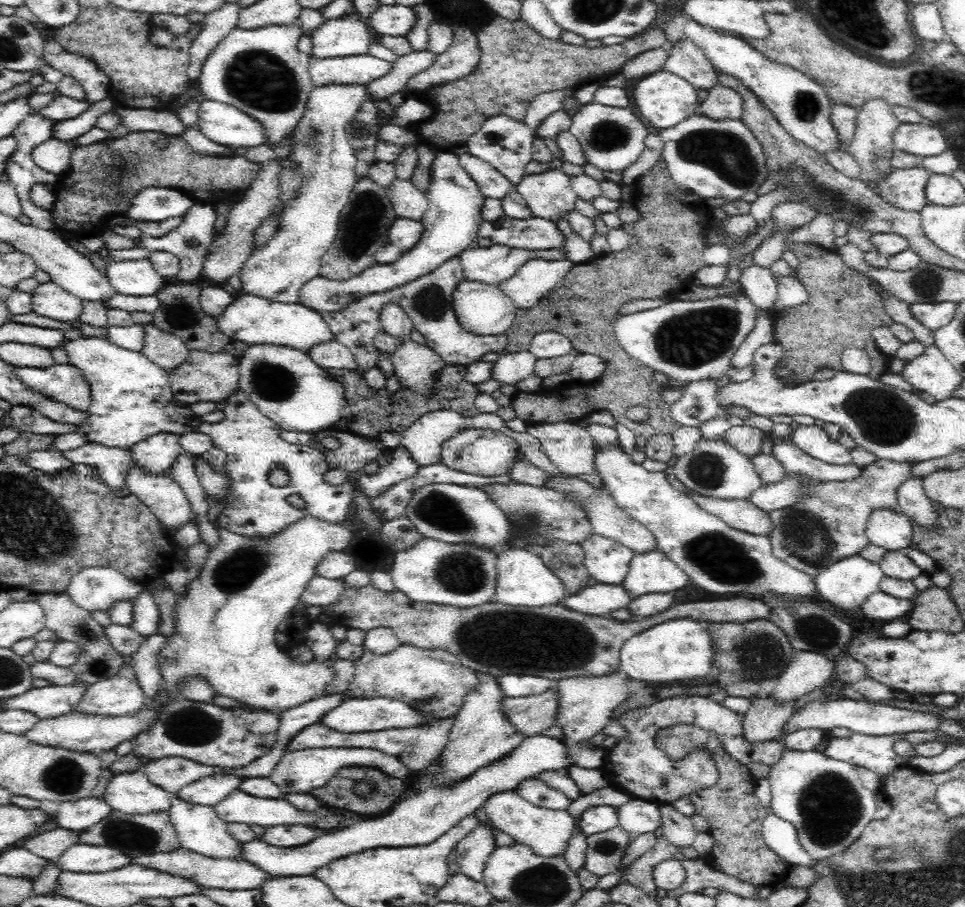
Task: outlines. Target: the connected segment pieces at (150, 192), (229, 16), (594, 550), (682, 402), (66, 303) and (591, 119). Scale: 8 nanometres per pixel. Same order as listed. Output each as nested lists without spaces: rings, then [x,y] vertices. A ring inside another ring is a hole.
[[[149,186],[134,195],[127,214],[136,221],[162,222],[185,215],[193,204],[191,197],[178,189]]]
[[[225,2],[220,8],[206,14],[204,28],[198,37],[192,42],[190,48],[190,67],[187,76],[191,82],[195,82],[201,76],[202,64],[208,59],[212,50],[238,27],[240,7],[234,2]]]
[[[594,533],[583,540],[581,546],[585,553],[584,567],[598,583],[624,582],[634,558],[628,546],[624,547],[624,544]]]
[[[712,379],[689,382],[684,386],[682,396],[669,405],[670,417],[681,427],[699,428],[718,415],[721,408],[717,399],[718,389]]]
[[[54,281],[39,284],[32,296],[33,311],[56,321],[79,321],[83,311],[83,301],[64,291]]]
[[[592,101],[580,105],[571,119],[569,130],[574,133],[584,149],[587,162],[594,164],[600,170],[620,172],[633,164],[644,151],[644,140],[648,130],[628,107],[609,107]]]

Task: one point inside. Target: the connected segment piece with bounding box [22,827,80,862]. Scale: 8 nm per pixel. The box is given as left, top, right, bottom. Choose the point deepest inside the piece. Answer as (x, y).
(50, 845)

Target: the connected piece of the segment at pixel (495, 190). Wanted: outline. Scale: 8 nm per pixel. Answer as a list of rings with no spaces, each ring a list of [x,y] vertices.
[[[458,153],[457,158],[464,170],[472,177],[472,180],[480,187],[481,193],[485,198],[502,199],[516,185],[512,184],[501,172],[498,172],[491,164],[478,159],[472,154]]]

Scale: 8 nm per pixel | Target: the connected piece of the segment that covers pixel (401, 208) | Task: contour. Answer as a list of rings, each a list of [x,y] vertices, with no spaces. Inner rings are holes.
[[[396,179],[389,189],[389,197],[400,218],[420,221],[428,206],[425,192],[410,180]]]

